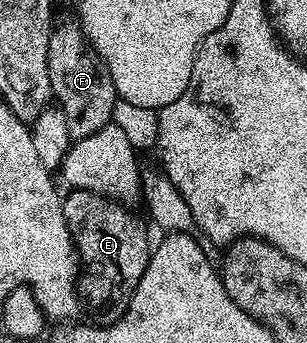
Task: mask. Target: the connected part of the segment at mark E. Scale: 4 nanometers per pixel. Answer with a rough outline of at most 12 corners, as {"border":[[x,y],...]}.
{"border":[[73,190],[61,209],[79,292],[96,323],[121,320],[149,265],[124,203]]}

